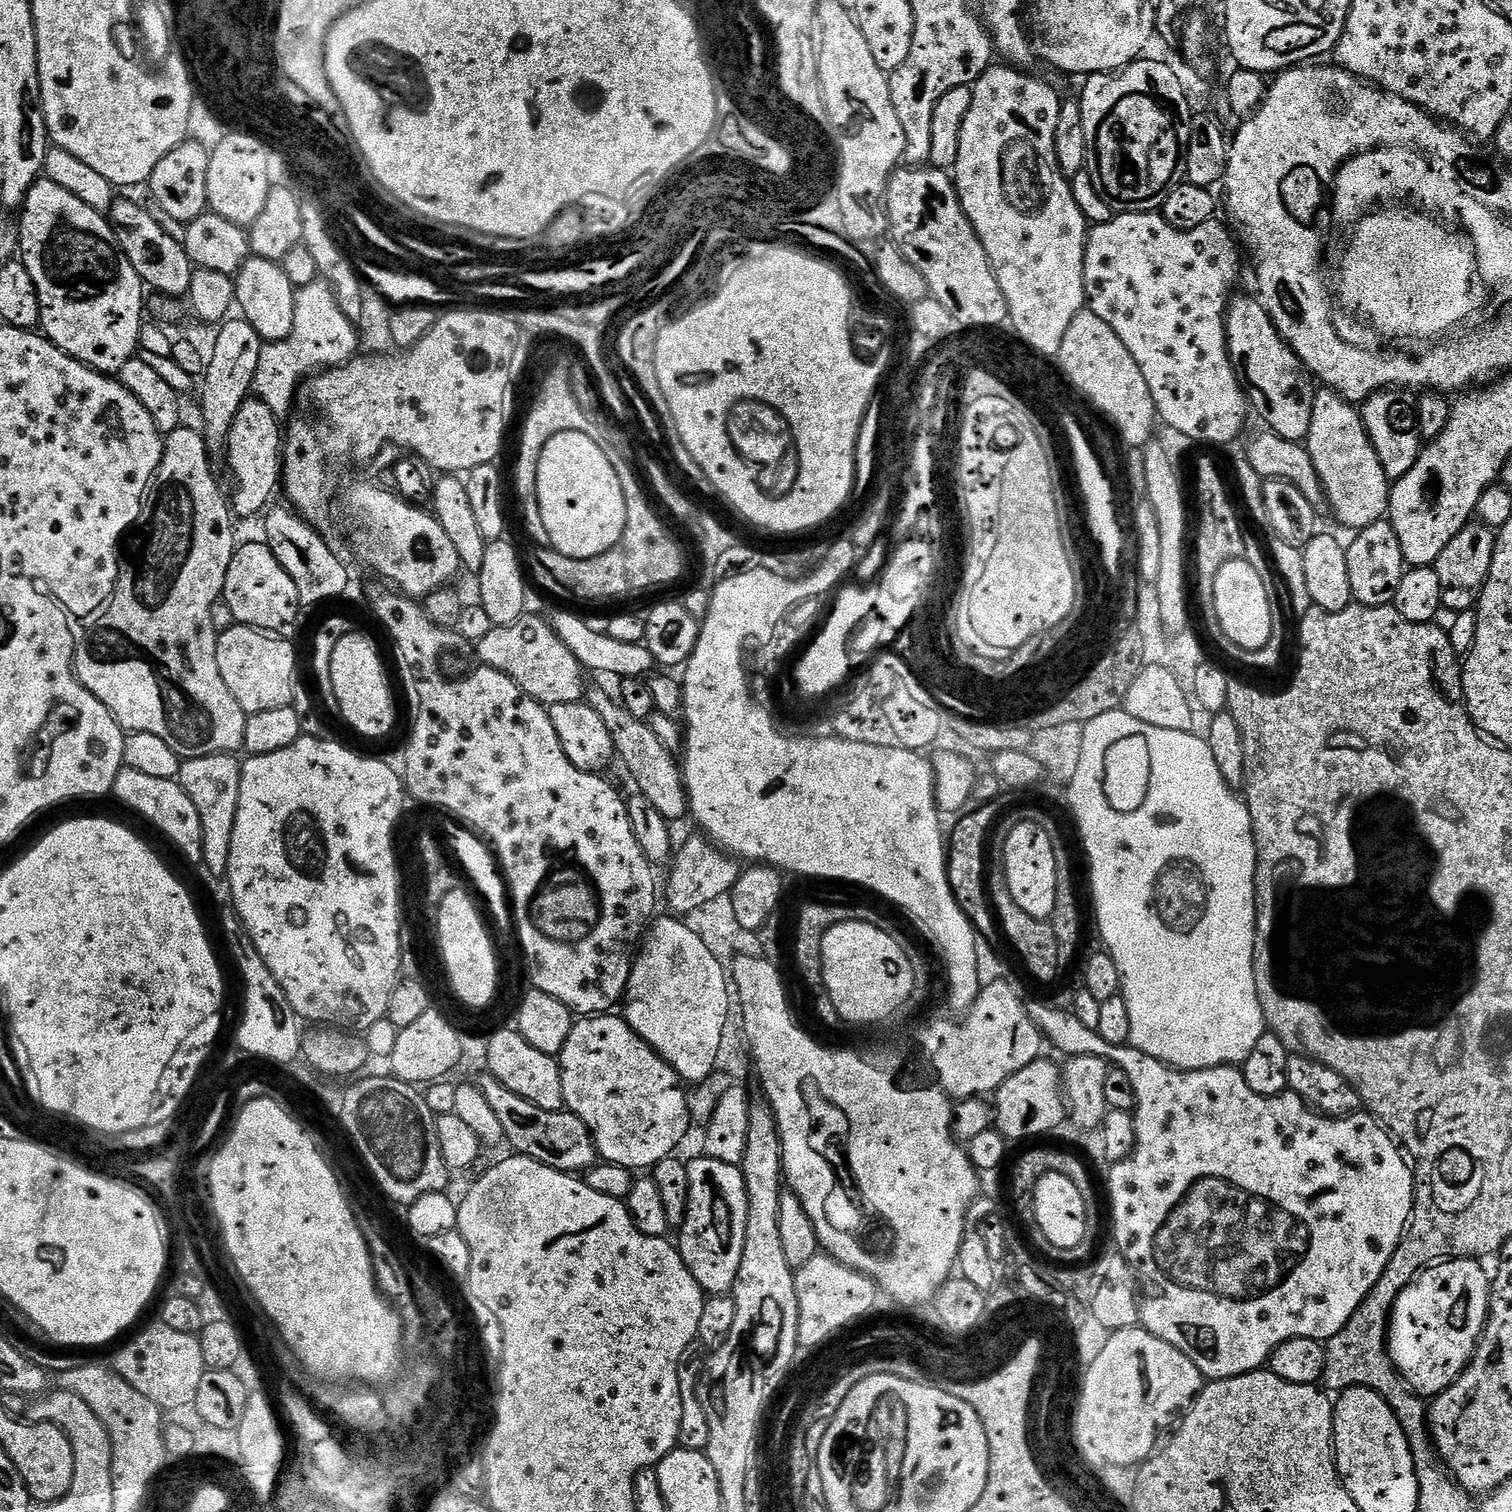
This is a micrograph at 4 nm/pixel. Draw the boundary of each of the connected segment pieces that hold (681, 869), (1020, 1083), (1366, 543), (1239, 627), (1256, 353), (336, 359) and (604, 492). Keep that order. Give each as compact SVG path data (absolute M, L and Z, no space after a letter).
M703 834L695 835L690 837L681 848L679 845L675 849L674 863L667 869L669 870L668 908L672 911L669 913L680 918L690 914L692 910L697 910L698 906L713 901L714 898L731 893L742 871L741 865L723 848L713 844Z
M1047 1058L1030 1062L1030 1066L1006 1078L994 1093L994 1127L1009 1142L1024 1140L1027 1136L1044 1136L1063 1120L1066 1120L1066 1095L1062 1072Z
M1387 519L1359 529L1353 536L1356 537L1352 541L1349 539L1346 544L1346 566L1350 573L1353 601L1371 608L1387 608L1395 601L1406 571L1402 542L1398 542L1398 534L1394 534L1394 526Z
M1248 558L1231 560L1218 570L1214 578L1215 623L1222 626L1226 638L1245 652L1264 648L1272 641L1272 600L1268 597L1268 584L1264 576L1248 561Z
M1236 294L1228 302L1228 311L1224 318L1224 335L1228 337L1228 356L1232 359L1232 369L1235 370L1238 382L1244 389L1251 411L1255 415L1257 412L1268 423L1265 425L1271 431L1287 440L1307 441L1310 418L1314 414L1314 398L1318 391L1314 377L1298 358L1298 354L1294 354L1291 346L1280 337L1280 331L1269 318L1263 303L1255 295L1252 296Z
M317 278L309 285L297 287L291 334L285 340L265 343L262 354L258 354L258 370L252 383L255 399L266 402L281 422L287 421L292 399L298 396L301 385L313 374L337 368L353 359L361 344L357 325L339 309L328 281Z
M559 432L550 438L550 442L546 442L536 464L534 504L542 510L542 526L548 535L548 544L572 560L594 558L610 550L618 538L622 538L622 530L626 530L626 498L622 494L622 482L618 474L614 474L610 460L606 458L600 440L591 440L586 438L586 434L577 432Z

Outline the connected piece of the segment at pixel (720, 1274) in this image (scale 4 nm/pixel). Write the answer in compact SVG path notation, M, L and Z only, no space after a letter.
M700 1154L697 1160L687 1161L690 1174L690 1202L686 1210L684 1225L678 1229L678 1247L686 1270L694 1274L700 1289L712 1296L731 1293L738 1278L738 1266L742 1266L742 1250L746 1250L746 1214L748 1213L748 1195L744 1181L743 1167L718 1162L713 1156Z

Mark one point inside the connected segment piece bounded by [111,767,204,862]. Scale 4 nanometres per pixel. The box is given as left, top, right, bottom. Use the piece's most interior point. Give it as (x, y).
(163, 802)

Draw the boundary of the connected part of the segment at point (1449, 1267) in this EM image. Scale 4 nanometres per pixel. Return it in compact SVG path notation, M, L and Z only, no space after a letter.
M1449 1258L1425 1268L1396 1299L1388 1325L1388 1353L1404 1380L1424 1398L1435 1398L1445 1392L1468 1369L1468 1363L1476 1355L1476 1347L1488 1325L1490 1303L1490 1276L1480 1264L1483 1263L1476 1258Z

